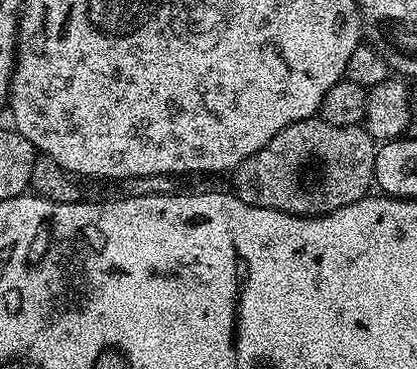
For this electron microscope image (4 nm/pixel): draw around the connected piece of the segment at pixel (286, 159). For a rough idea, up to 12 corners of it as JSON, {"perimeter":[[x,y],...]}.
{"perimeter":[[295,122],[231,175],[246,204],[329,214],[373,189],[363,125]]}

